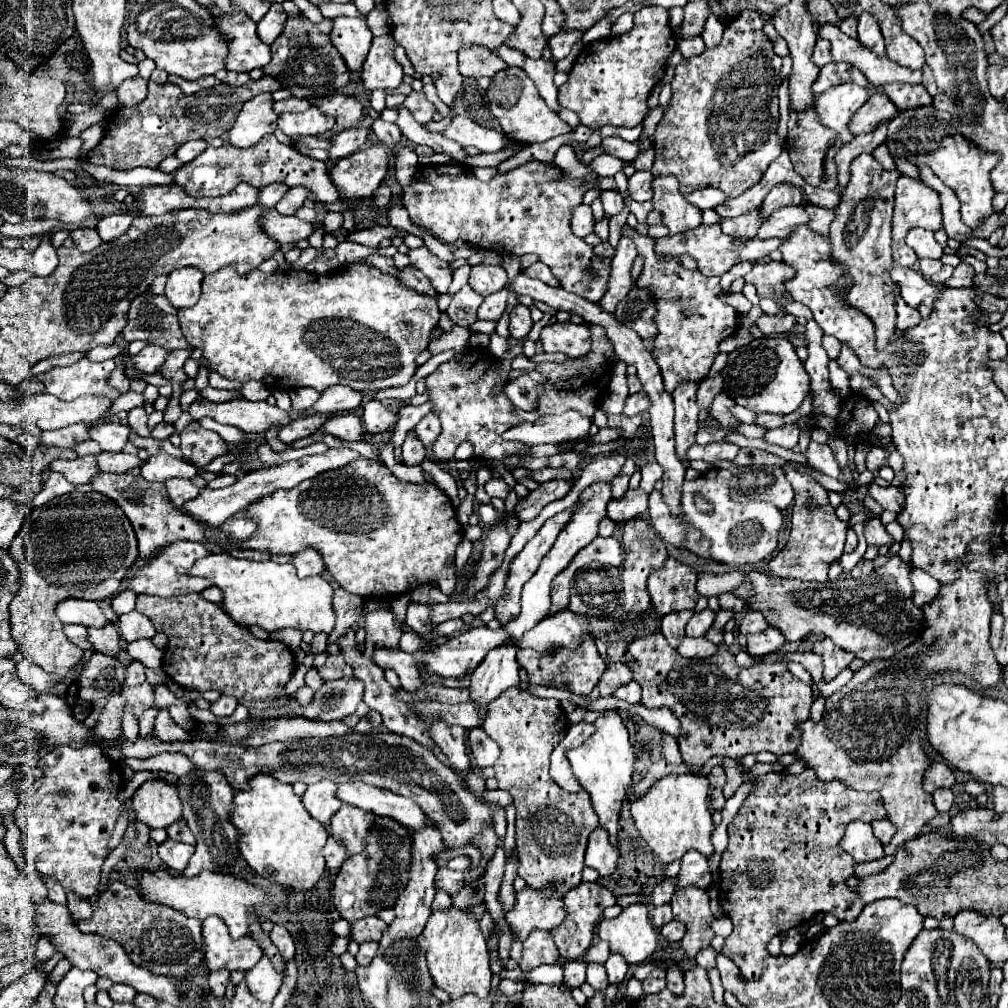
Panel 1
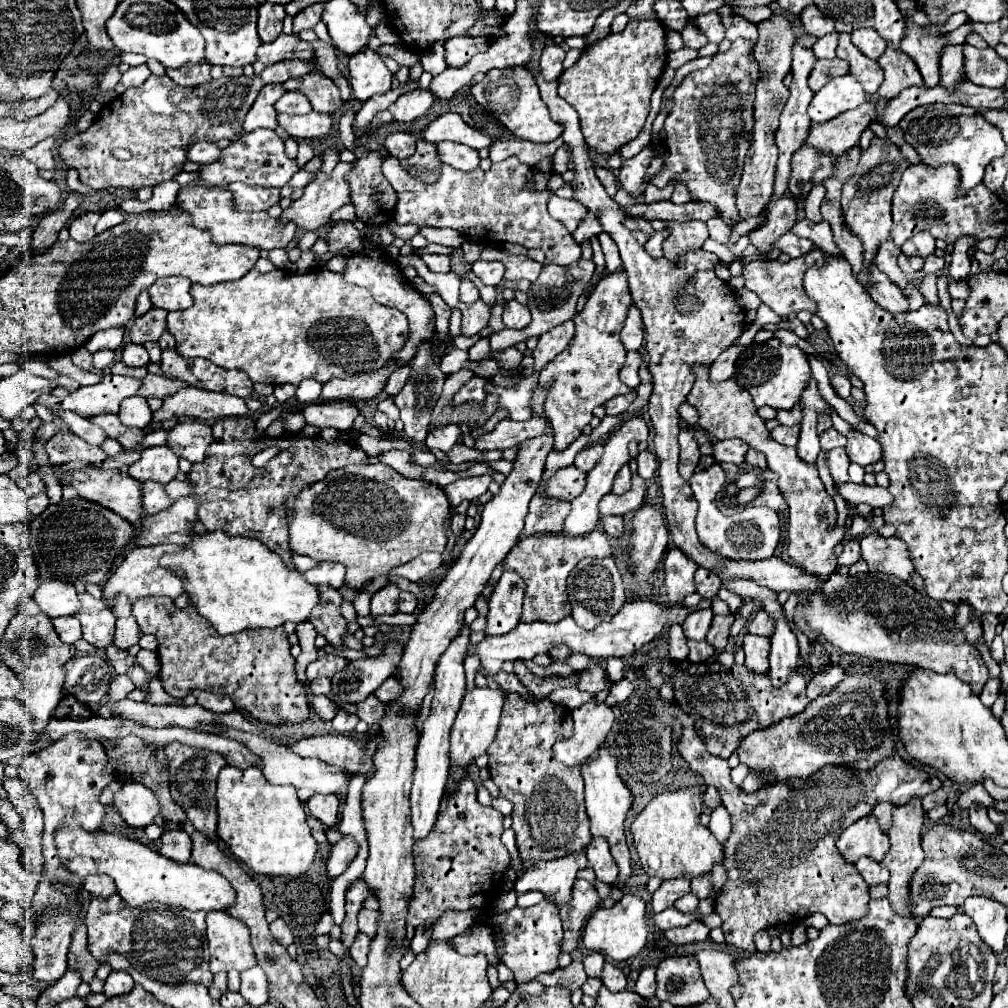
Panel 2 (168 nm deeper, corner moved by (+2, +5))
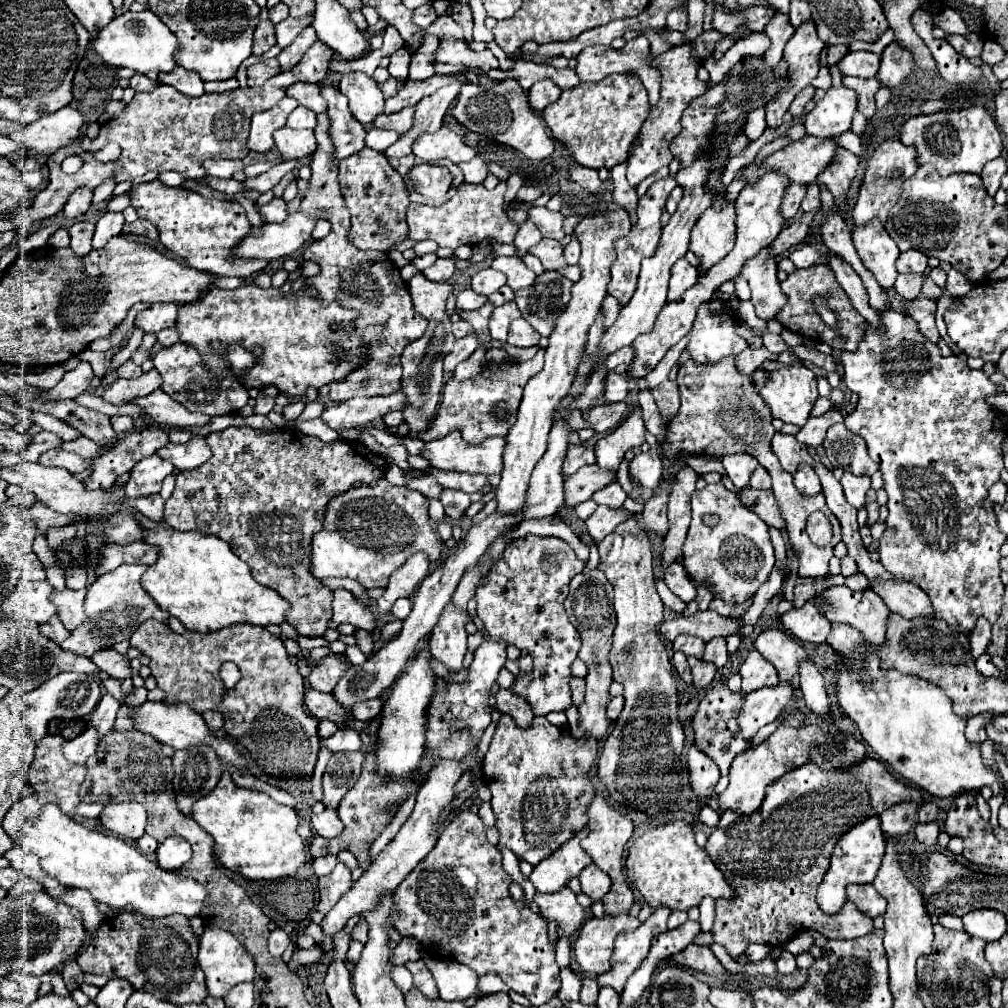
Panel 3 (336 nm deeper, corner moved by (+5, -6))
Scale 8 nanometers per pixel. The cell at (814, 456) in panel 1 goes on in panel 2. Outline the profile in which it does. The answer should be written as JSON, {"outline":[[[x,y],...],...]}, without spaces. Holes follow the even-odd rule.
{"outline":[[[834,448],[834,450],[830,450],[828,468],[830,468],[830,474],[832,474],[832,478],[834,478],[836,484],[848,482],[848,466],[850,466],[850,460],[848,460],[844,448]]]}

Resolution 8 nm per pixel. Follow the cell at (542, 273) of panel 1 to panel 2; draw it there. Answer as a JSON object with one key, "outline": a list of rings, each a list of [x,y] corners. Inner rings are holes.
{"outline":[[[484,248],[482,250],[482,258],[484,260],[500,260],[506,266],[506,278],[508,280],[530,280],[534,282],[536,276],[540,274],[542,264],[530,260],[528,256],[510,256],[508,252],[502,250],[494,250],[494,248]]]}

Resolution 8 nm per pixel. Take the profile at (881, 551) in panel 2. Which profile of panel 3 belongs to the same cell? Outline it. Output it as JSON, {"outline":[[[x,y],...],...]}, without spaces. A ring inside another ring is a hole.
{"outline":[[[881,579],[881,583],[873,583],[873,591],[885,601],[885,605],[903,615],[905,619],[913,619],[919,615],[933,615],[929,597],[921,587],[913,583],[901,583],[901,579]]]}

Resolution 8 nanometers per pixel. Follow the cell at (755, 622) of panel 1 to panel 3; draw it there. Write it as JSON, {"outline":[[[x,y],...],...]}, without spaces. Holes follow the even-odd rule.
{"outline":[[[765,629],[755,639],[753,647],[777,669],[783,683],[793,683],[793,687],[799,687],[797,663],[807,657],[799,641],[793,641],[793,637],[783,629]]]}

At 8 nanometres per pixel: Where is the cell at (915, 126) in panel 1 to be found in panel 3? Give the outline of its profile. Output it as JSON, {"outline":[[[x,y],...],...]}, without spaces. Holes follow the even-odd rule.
{"outline":[[[963,107],[957,111],[939,111],[933,115],[919,115],[919,117],[911,117],[909,121],[905,121],[903,129],[901,129],[901,143],[905,145],[913,145],[917,149],[917,165],[925,165],[931,163],[937,167],[937,171],[941,175],[951,175],[951,173],[977,173],[981,175],[983,167],[987,161],[993,161],[999,157],[1001,153],[1001,133],[993,121],[993,117],[987,113],[985,107]]]}

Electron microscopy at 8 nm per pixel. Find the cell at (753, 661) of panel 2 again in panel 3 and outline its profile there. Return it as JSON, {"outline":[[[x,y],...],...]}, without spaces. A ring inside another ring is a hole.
{"outline":[[[751,651],[747,655],[739,673],[743,677],[741,689],[745,693],[751,693],[751,691],[761,689],[761,687],[773,687],[779,683],[779,675],[777,675],[775,667],[769,661],[765,661],[759,651]]]}

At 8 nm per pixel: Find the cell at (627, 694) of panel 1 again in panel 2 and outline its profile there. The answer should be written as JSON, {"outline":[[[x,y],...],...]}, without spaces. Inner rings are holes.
{"outline":[[[626,678],[620,680],[618,684],[612,684],[610,694],[608,694],[608,698],[606,698],[606,704],[608,704],[608,706],[614,706],[614,704],[620,704],[620,702],[628,700],[628,696],[632,694],[632,690],[634,690],[634,686],[632,686],[632,682],[626,680]]]}

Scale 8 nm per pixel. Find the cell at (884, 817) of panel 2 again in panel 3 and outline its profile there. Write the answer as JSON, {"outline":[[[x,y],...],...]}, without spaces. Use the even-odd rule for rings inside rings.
{"outline":[[[899,803],[879,815],[881,829],[885,835],[905,835],[917,825],[917,805],[915,803]]]}

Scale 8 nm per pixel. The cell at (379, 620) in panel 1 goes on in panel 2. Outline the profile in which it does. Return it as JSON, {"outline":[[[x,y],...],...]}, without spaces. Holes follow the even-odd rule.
{"outline":[[[388,582],[382,590],[372,596],[372,616],[396,614],[398,612],[398,594],[400,588],[396,582]]]}

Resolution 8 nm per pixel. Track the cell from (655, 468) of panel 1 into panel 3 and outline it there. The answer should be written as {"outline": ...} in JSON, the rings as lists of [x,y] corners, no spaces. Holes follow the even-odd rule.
{"outline":[[[653,443],[649,453],[635,455],[635,459],[629,463],[629,475],[643,487],[643,489],[655,489],[661,479],[661,459],[657,453],[657,445]]]}

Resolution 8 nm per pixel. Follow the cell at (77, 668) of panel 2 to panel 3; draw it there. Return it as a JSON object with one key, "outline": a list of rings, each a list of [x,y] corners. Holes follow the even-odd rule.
{"outline":[[[61,673],[39,685],[35,691],[31,691],[25,701],[29,703],[25,711],[25,723],[31,729],[33,739],[43,739],[43,729],[51,719],[85,719],[93,713],[101,699],[101,679],[97,675],[87,673]]]}

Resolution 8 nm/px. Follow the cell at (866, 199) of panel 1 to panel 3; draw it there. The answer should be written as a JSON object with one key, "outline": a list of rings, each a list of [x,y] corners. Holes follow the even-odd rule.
{"outline":[[[887,139],[883,141],[875,153],[871,155],[871,159],[867,161],[867,169],[865,169],[865,177],[861,181],[859,187],[859,195],[853,207],[853,221],[855,225],[865,225],[873,219],[879,219],[883,225],[887,223],[887,213],[889,209],[897,203],[899,195],[901,195],[901,185],[905,179],[909,179],[915,171],[917,171],[917,163],[915,163],[917,151],[915,147],[907,147],[903,145],[899,139]]]}

